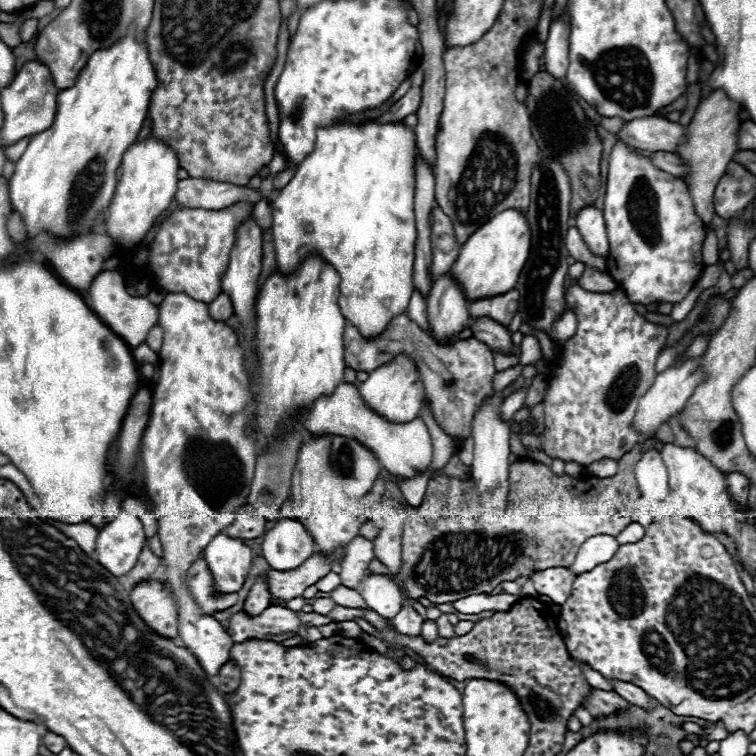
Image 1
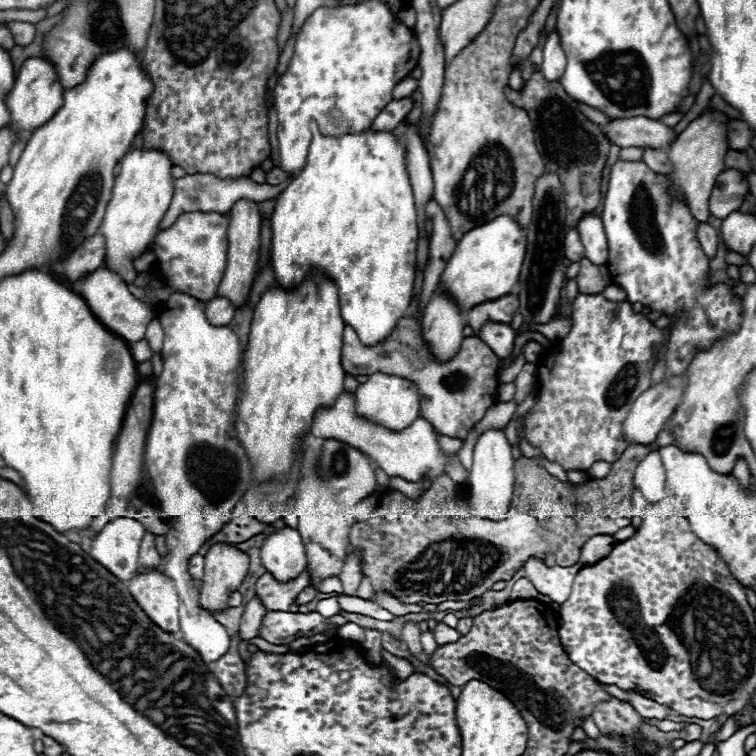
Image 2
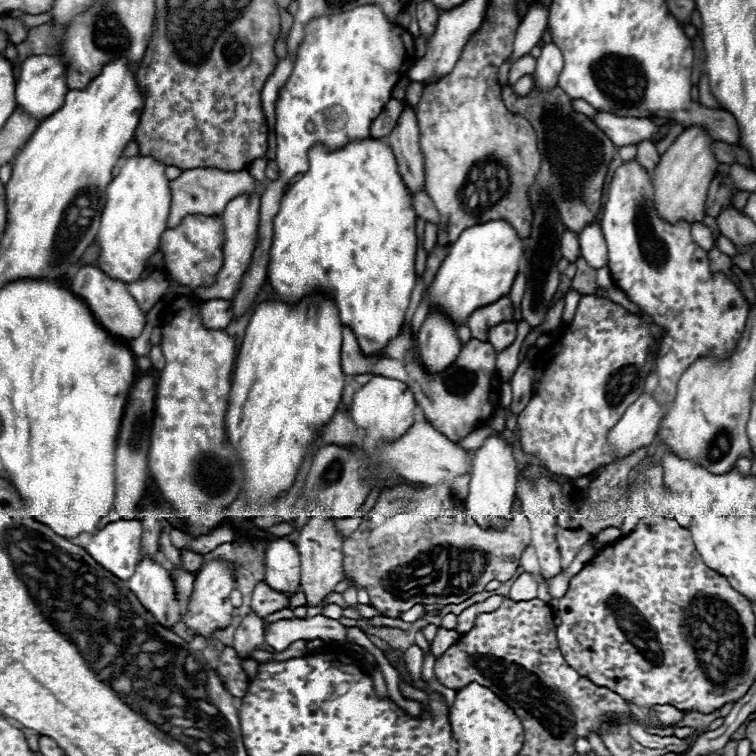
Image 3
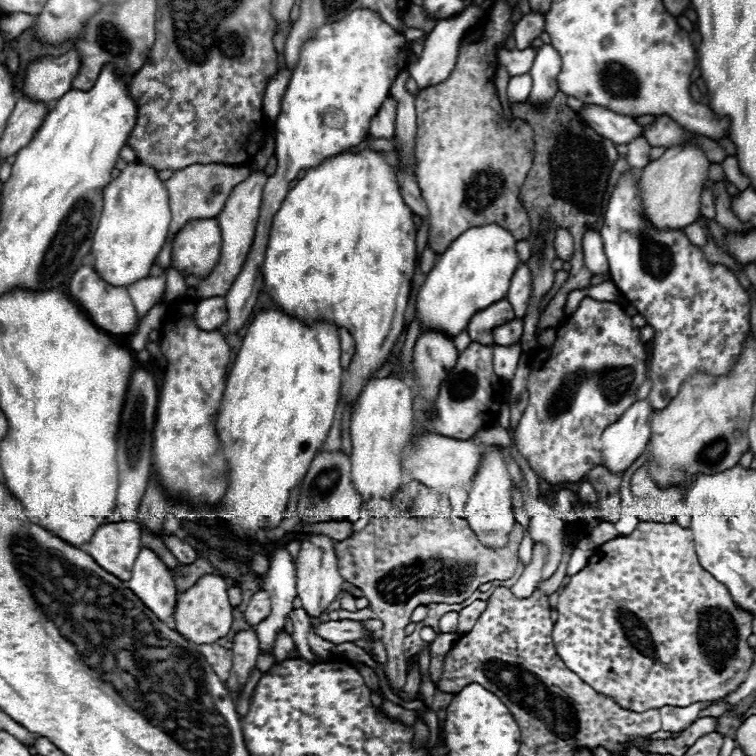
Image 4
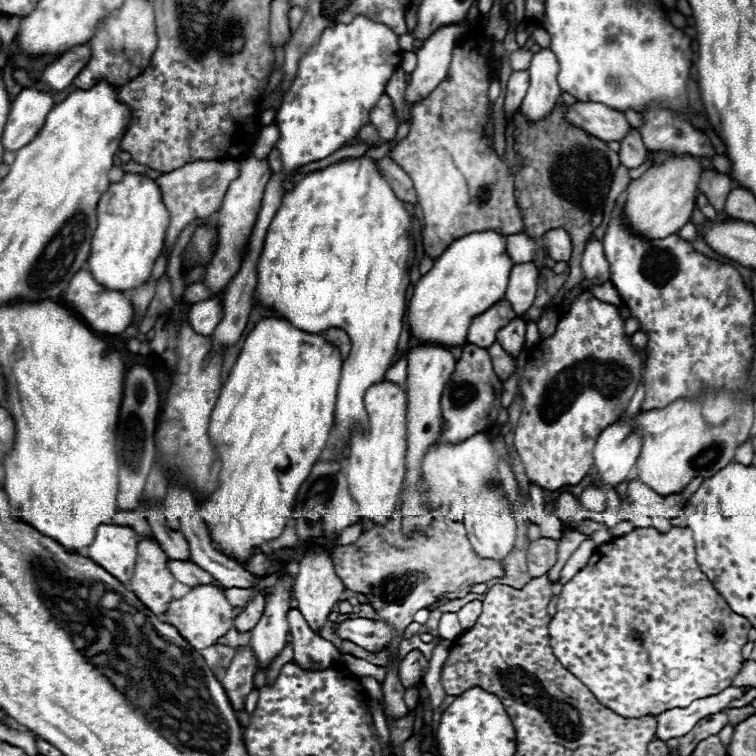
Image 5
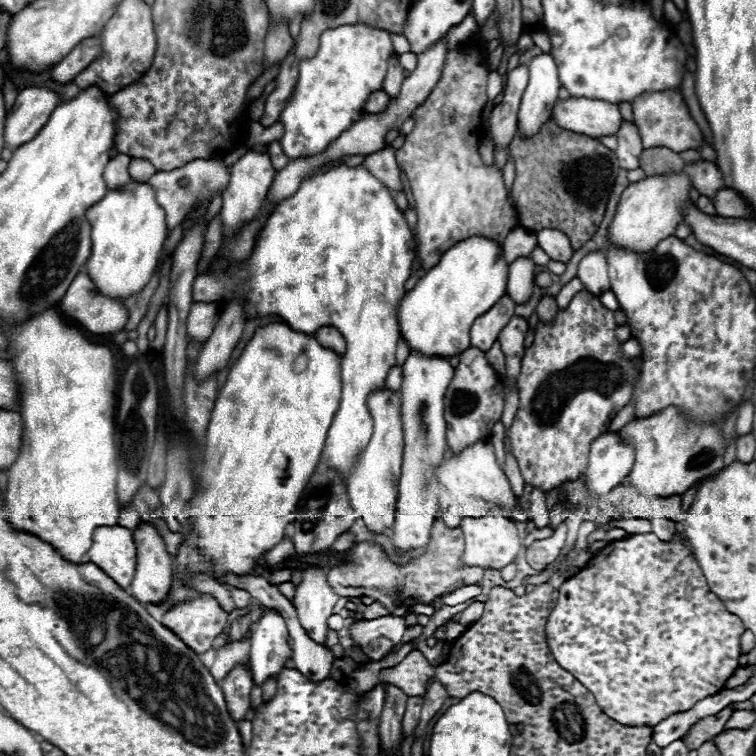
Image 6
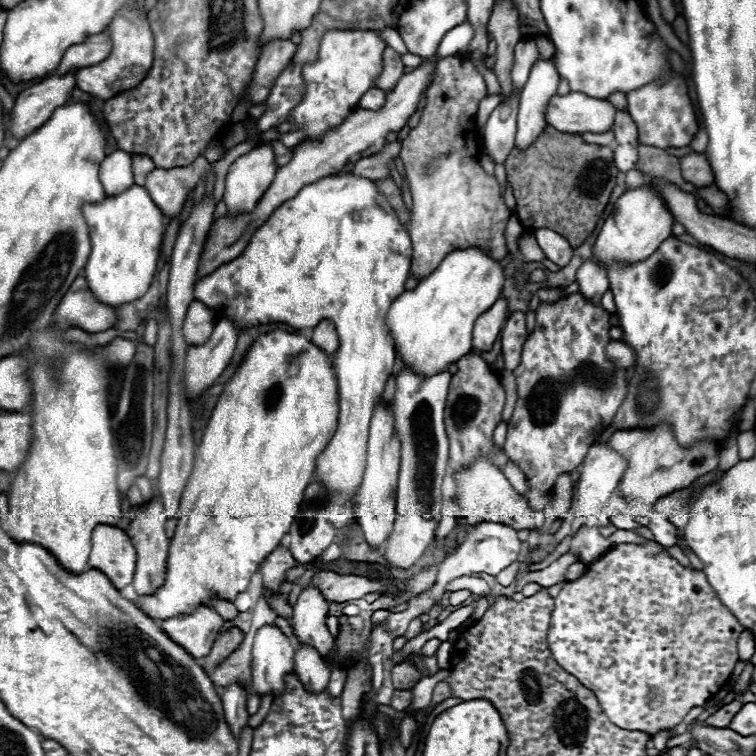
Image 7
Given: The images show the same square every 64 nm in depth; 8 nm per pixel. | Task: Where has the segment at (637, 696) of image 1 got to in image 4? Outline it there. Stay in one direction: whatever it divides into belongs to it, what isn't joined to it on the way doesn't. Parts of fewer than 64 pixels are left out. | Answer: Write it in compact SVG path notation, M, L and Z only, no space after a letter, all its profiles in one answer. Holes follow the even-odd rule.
M700 702L700 704L692 704L688 708L676 708L676 706L664 706L660 708L660 718L662 718L662 730L668 732L684 732L694 720L696 714L704 708L708 708L708 702Z

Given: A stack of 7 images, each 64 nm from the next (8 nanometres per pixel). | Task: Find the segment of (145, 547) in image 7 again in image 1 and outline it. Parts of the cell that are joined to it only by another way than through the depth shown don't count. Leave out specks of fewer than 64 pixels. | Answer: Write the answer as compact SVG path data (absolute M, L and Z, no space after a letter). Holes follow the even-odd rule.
M158 580L140 582L130 594L132 606L150 630L164 638L178 636L178 614L174 598Z

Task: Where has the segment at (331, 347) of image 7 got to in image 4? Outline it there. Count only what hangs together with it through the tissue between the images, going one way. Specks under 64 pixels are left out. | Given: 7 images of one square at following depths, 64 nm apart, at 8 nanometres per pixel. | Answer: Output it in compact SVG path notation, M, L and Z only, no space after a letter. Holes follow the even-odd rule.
M338 328L340 332L340 348L342 348L342 368L348 370L350 368L350 362L354 358L354 352L356 352L356 342L354 342L354 336L346 330L346 328Z

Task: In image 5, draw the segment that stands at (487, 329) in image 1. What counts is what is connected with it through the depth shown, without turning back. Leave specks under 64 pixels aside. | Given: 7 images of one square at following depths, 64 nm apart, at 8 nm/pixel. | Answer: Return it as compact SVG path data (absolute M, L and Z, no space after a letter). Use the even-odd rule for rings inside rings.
M514 318L510 320L504 328L500 328L496 332L496 342L514 358L518 358L518 354L522 352L522 344L524 344L524 334L526 334L526 320L524 318Z

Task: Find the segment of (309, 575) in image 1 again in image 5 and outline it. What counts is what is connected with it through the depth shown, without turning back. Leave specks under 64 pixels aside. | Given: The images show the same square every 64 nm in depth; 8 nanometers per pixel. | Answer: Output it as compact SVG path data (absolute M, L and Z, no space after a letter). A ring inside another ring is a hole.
M256 594L256 596L246 604L244 612L242 612L240 616L236 616L236 620L234 620L236 628L238 628L240 632L252 630L252 628L258 624L258 620L262 618L264 608L266 608L266 598L264 598L264 594Z

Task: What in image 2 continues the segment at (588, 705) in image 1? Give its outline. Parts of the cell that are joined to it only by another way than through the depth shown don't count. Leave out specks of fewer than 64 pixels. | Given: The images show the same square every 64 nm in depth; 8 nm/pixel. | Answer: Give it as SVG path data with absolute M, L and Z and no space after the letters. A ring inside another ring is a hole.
M612 698L608 702L600 702L594 712L592 712L592 720L596 722L596 726L602 732L612 732L612 734L622 734L622 736L630 736L636 732L638 728L638 720L640 714L628 704L622 702L618 698Z

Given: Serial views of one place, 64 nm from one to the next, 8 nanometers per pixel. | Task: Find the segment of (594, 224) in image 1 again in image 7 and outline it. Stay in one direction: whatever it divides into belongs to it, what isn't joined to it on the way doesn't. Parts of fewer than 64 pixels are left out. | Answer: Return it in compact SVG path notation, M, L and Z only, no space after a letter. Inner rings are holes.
M586 260L576 274L576 282L580 284L580 294L588 296L588 300L592 300L594 304L600 302L602 294L610 288L608 286L608 276L606 276L606 268L596 262L596 260Z

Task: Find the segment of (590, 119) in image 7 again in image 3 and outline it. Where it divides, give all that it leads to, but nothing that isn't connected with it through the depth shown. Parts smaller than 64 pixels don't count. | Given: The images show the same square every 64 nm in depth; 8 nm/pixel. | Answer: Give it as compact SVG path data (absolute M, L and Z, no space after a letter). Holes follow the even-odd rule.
M598 112L596 126L614 142L614 146L630 146L642 140L650 140L656 144L658 126L648 118L634 118L634 116L614 116L610 112Z

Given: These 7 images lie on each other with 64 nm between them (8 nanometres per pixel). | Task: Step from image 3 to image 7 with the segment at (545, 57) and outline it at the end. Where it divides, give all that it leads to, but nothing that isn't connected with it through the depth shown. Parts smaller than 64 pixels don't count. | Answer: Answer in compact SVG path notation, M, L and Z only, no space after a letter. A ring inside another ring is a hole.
M536 60L530 78L520 94L520 108L518 108L518 132L516 132L516 146L528 148L536 136L546 126L546 106L550 98L558 90L560 76L552 60Z

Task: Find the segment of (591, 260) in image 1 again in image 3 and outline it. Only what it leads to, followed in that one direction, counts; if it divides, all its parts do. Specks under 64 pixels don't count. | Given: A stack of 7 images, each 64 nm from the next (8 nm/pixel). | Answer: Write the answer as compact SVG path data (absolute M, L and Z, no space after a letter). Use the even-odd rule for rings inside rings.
M566 230L560 238L560 252L568 262L576 262L580 258L580 242L578 236L570 230Z

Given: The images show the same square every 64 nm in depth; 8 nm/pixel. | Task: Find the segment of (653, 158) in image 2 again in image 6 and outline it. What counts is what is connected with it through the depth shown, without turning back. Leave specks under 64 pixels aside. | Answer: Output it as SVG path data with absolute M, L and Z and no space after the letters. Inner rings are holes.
M624 120L622 128L618 132L618 148L616 148L616 158L618 158L620 168L624 168L624 170L638 168L642 150L644 150L644 146L642 146L638 128Z

